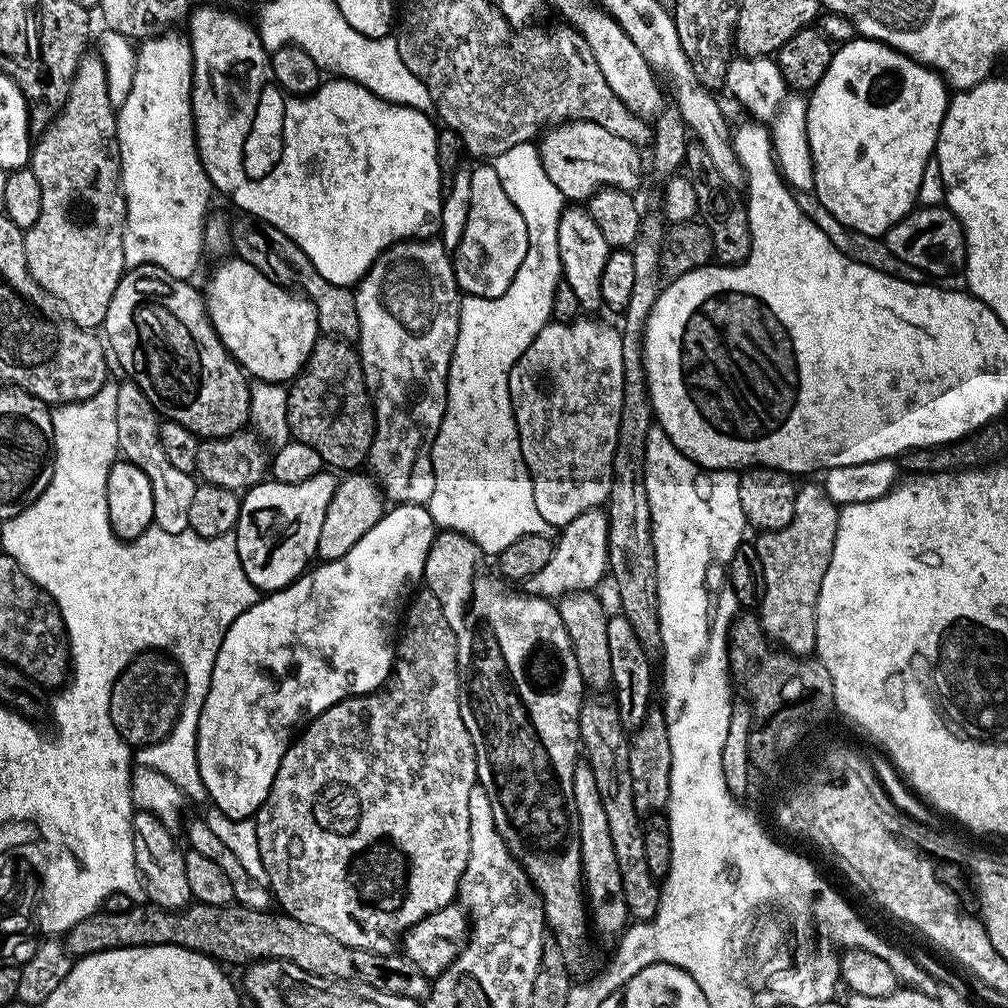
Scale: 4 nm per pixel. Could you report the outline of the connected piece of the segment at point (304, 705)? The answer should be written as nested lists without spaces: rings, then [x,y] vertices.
[[[398,504],[389,507],[382,519],[354,545],[354,550],[350,550],[350,554],[342,554],[342,558],[337,560],[317,563],[315,566],[309,567],[294,583],[279,590],[269,591],[265,595],[269,595],[265,600],[264,597],[257,599],[256,604],[247,608],[232,623],[230,630],[226,630],[226,634],[222,638],[222,646],[216,655],[209,693],[206,694],[205,705],[202,706],[197,726],[198,770],[201,772],[202,782],[205,784],[207,799],[219,812],[235,820],[247,820],[255,817],[262,802],[266,802],[266,794],[270,794],[274,774],[278,774],[278,766],[282,762],[284,752],[297,735],[298,729],[307,725],[308,721],[318,714],[330,710],[330,706],[342,702],[348,696],[370,694],[387,680],[388,675],[392,673],[392,663],[395,660],[395,645],[400,623],[406,615],[406,609],[417,591],[418,585],[423,581],[426,554],[430,554],[430,546],[434,542],[437,531],[436,524],[425,505]]]

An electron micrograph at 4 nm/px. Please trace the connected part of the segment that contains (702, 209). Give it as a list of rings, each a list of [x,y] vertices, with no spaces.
[[[699,142],[688,145],[688,153],[684,155],[687,175],[690,177],[697,194],[697,213],[699,219],[712,231],[714,238],[714,256],[721,265],[731,266],[741,264],[747,260],[752,249],[752,225],[753,217],[750,215],[748,206],[743,195],[736,193],[737,185],[727,180],[718,169],[710,154]]]

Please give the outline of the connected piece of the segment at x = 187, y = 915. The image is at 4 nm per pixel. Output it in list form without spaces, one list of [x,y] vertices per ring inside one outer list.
[[[136,902],[132,908],[121,913],[101,910],[90,914],[90,918],[82,918],[82,922],[66,933],[66,951],[69,956],[79,958],[106,950],[169,944],[201,952],[225,965],[244,966],[258,960],[289,960],[294,962],[294,966],[302,966],[302,970],[327,980],[350,980],[398,998],[410,998],[417,1002],[427,1000],[430,978],[422,974],[422,970],[418,970],[408,956],[346,946],[338,942],[338,938],[330,938],[330,934],[298,922],[293,916],[275,916],[274,913],[272,910],[259,912],[242,908],[235,902],[226,906],[193,902],[187,908],[177,909],[159,908],[154,902]]]

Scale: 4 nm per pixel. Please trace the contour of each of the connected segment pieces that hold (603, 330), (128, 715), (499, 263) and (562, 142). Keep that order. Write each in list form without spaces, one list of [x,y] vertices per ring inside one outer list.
[[[577,318],[571,324],[549,322],[534,338],[534,342],[530,342],[508,376],[512,413],[520,435],[522,458],[534,486],[534,503],[538,505],[538,514],[542,514],[542,518],[546,518],[553,529],[562,530],[574,522],[578,514],[607,505],[624,397],[620,334],[619,327],[599,324],[596,318]]]
[[[145,650],[129,659],[110,690],[110,722],[129,746],[143,746],[166,739],[183,704],[184,674],[171,655]]]
[[[477,163],[472,168],[470,178],[470,214],[466,214],[466,230],[462,230],[462,242],[454,250],[456,285],[460,287],[461,293],[482,298],[498,298],[506,294],[510,282],[514,282],[514,274],[518,274],[518,266],[522,266],[522,258],[526,258],[527,245],[526,222],[522,222],[518,206],[514,206],[506,190],[502,190],[498,170],[494,170],[491,163]]]
[[[592,121],[557,122],[539,137],[538,147],[542,166],[565,201],[586,202],[602,188],[620,188],[623,192],[635,193],[640,184],[641,149]]]

